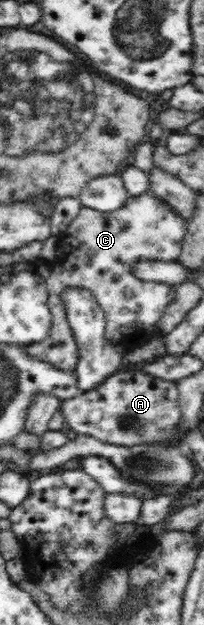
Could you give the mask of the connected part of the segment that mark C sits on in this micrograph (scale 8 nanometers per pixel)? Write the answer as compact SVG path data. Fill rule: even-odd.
M147 192L141 196L130 197L121 208L113 212L103 212L83 207L75 220L59 234L61 252L47 266L47 298L48 307L52 314L52 326L48 338L35 345L27 345L27 354L51 361L59 369L72 369L79 360L79 344L75 342L67 321L67 313L63 307L63 290L83 288L91 291L104 312L104 337L120 346L125 351L132 350L147 339L157 334L158 323L162 320L167 305L174 299L174 288L164 286L147 286L141 279L131 273L136 263L177 261L182 252L182 242L186 233L187 220L179 217L178 213L164 201Z

